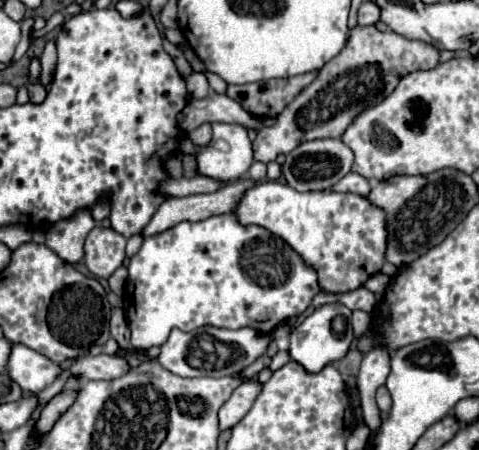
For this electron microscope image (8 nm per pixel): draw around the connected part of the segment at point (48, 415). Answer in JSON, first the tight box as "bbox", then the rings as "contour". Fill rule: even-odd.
{"bbox":[35,378,79,432],"contour":[[[69,378],[67,384],[65,384],[65,388],[63,388],[63,392],[57,394],[57,396],[45,406],[45,410],[43,410],[41,418],[39,418],[39,422],[35,424],[39,432],[47,432],[47,430],[55,424],[55,420],[73,404],[77,388],[79,388],[79,382],[77,382],[75,378]]]}

